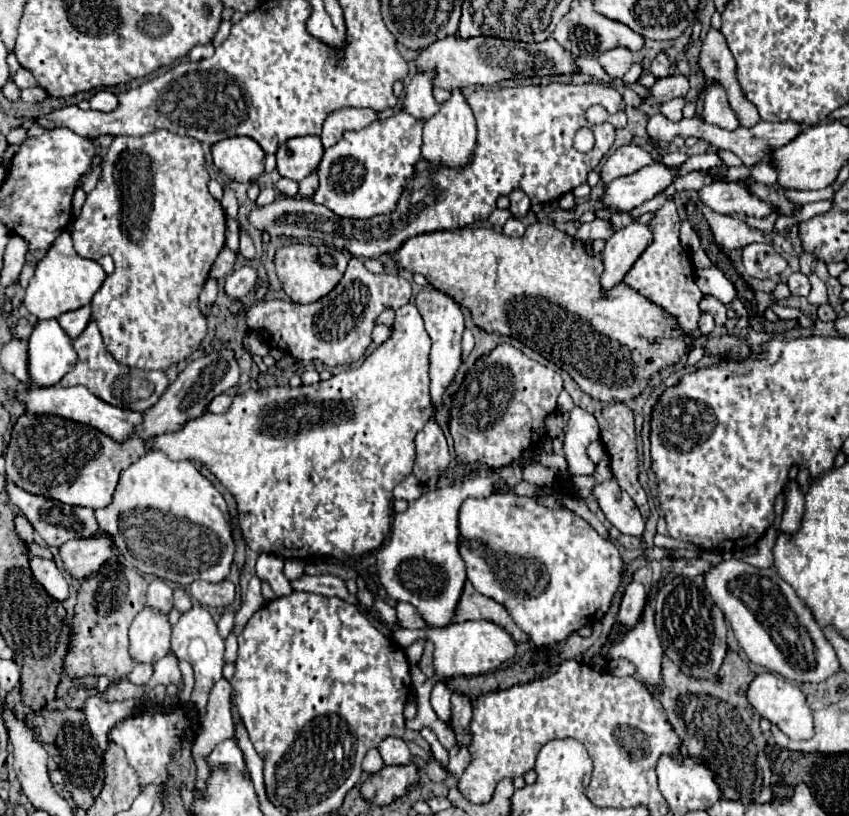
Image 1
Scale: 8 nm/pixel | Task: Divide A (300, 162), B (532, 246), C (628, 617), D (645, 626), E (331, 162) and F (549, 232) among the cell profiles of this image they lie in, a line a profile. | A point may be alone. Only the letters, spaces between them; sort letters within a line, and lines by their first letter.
A
B F
C
D
E

